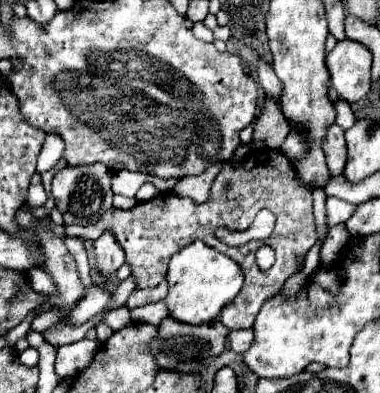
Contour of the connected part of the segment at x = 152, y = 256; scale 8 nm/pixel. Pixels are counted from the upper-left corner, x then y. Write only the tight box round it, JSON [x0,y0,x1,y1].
[76,150,316,330]

